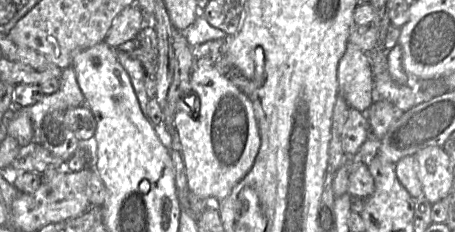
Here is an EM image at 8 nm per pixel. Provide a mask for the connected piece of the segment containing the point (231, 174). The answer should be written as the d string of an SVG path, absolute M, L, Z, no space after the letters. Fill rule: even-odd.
M194 67L190 77L190 85L190 92L183 93L180 96L180 100L176 102L176 110L173 120L174 129L178 135L179 142L181 144L181 154L185 165L187 183L190 191L201 200L205 202L219 202L224 200L231 193L232 188L253 167L261 144L258 123L250 99L241 91L239 91L239 89L226 76L221 75L214 67ZM189 93L191 93L195 97L194 100L191 101L191 103L190 100L185 97L189 95Z

